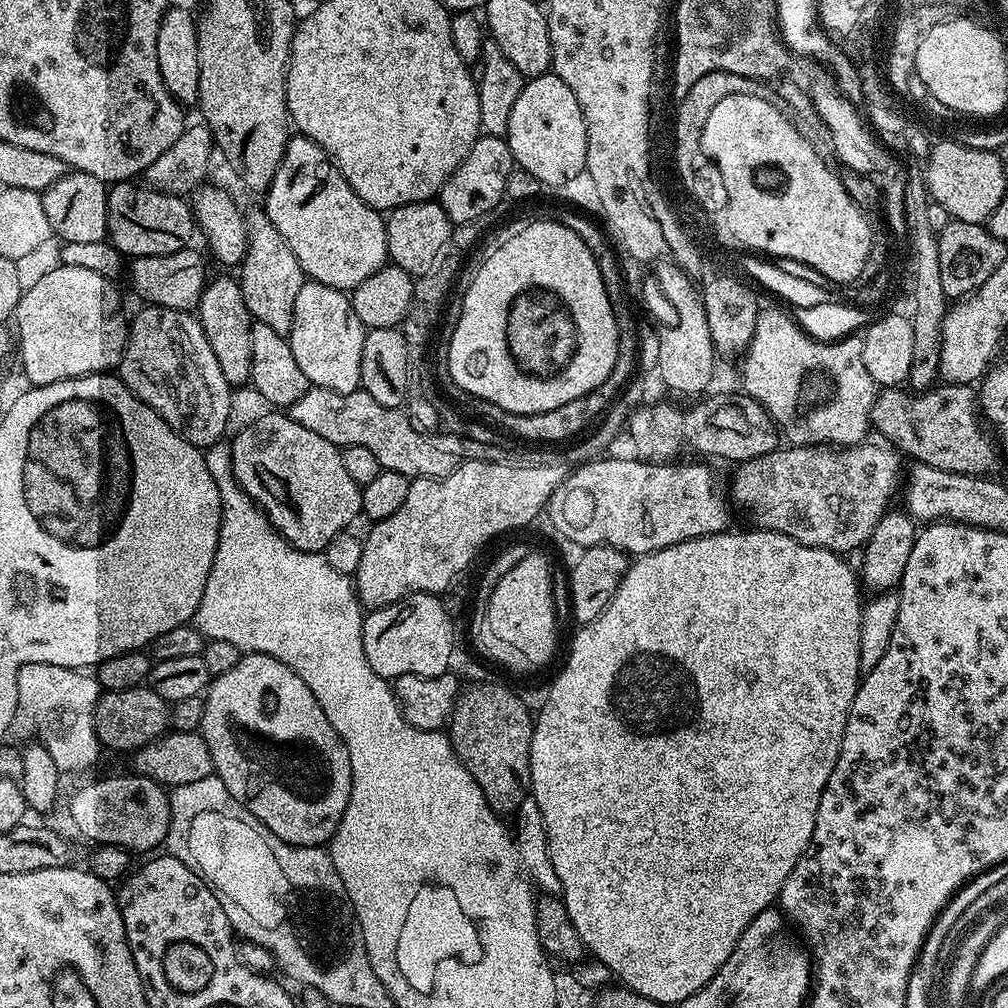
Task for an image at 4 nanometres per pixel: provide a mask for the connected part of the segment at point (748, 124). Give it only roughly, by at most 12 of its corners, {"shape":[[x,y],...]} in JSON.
{"shape":[[750,94],[704,144],[748,250],[848,284],[874,240],[818,148]]}

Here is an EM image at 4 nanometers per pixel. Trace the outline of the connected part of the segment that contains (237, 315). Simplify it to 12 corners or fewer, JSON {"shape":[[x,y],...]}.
{"shape":[[209,279],[198,319],[222,378],[247,385],[254,323],[235,279]]}

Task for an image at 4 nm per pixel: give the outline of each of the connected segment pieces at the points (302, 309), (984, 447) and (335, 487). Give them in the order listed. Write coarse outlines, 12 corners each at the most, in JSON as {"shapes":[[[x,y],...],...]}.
{"shapes":[[[308,280],[286,339],[309,385],[360,388],[347,291]],[[973,385],[877,391],[872,428],[917,464],[987,477]],[[268,410],[232,473],[277,532],[324,552],[361,515],[340,449]]]}

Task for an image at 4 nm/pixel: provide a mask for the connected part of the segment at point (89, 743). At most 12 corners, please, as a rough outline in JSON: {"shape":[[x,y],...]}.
{"shape":[[21,664],[14,700],[61,773],[102,753],[95,675]]}

